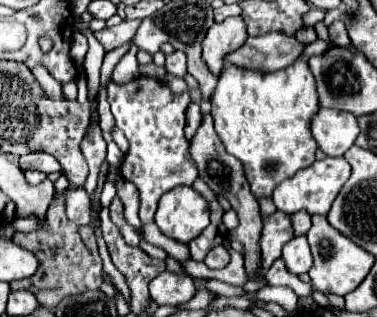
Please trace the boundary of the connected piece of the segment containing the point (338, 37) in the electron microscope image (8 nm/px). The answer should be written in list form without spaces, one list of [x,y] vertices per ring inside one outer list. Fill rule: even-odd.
[[[336,20],[330,28],[328,28],[329,36],[334,46],[348,46],[350,38],[346,32],[346,26],[342,20]]]

